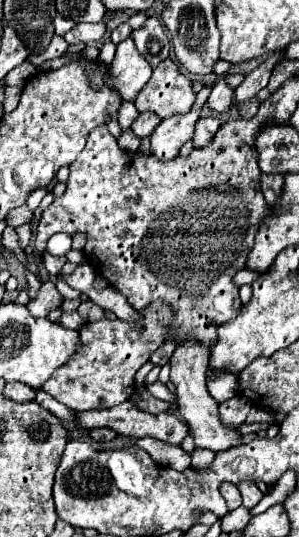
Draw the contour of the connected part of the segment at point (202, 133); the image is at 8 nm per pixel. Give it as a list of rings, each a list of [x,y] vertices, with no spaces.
[[[214,116],[200,118],[196,122],[196,130],[194,130],[194,138],[192,138],[194,146],[206,146],[214,138],[214,134],[218,132],[220,124],[222,124],[220,118],[214,118]]]

